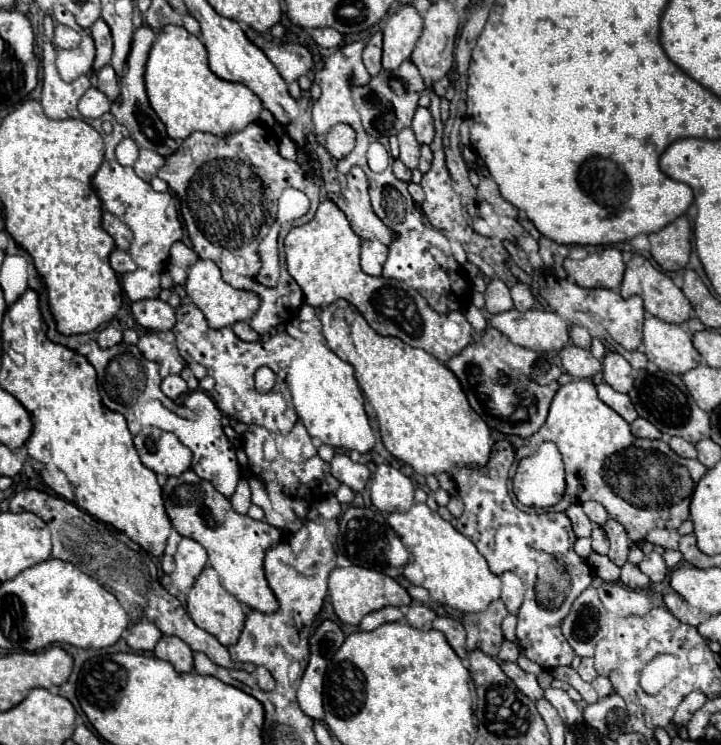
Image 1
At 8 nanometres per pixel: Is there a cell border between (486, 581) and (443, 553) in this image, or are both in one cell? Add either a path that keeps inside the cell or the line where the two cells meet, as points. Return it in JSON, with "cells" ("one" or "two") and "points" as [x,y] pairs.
{"cells":"one","points":[[482,583],[448,562]]}

